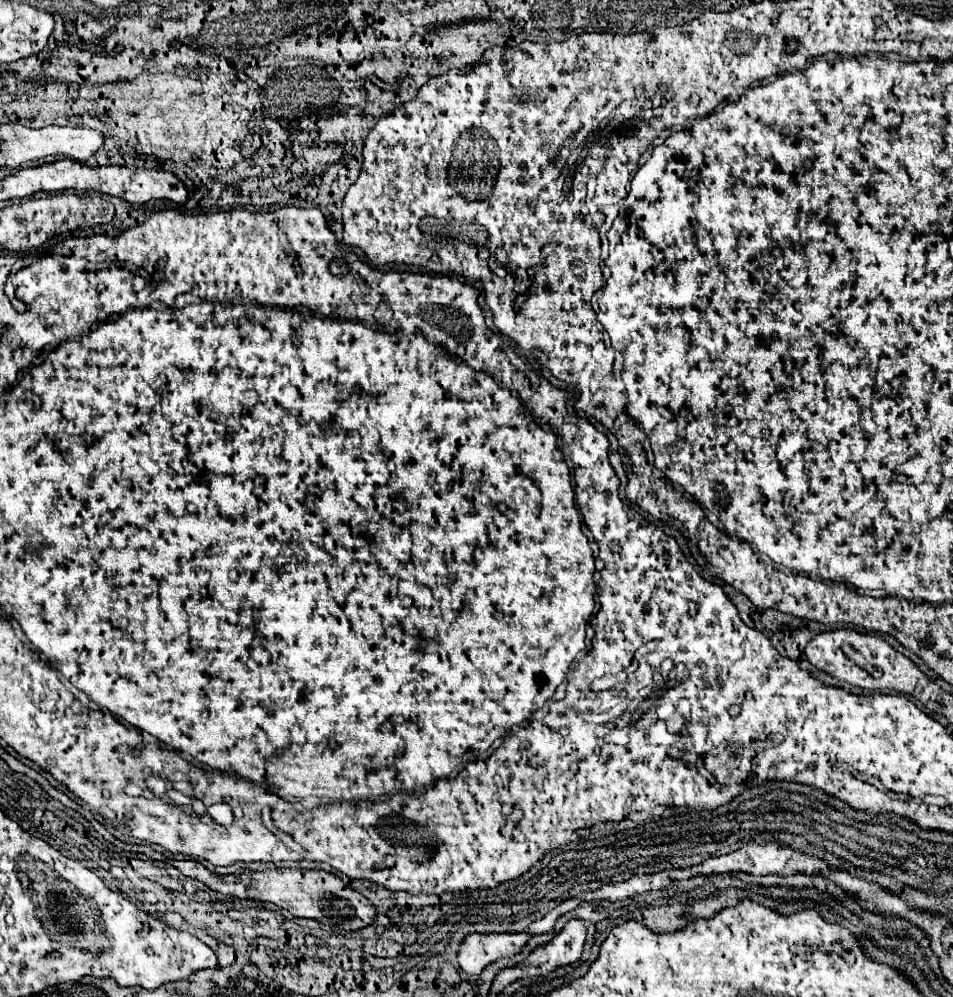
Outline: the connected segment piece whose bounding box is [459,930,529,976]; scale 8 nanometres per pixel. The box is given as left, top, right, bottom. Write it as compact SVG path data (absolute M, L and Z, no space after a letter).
M529 930L521 934L471 934L459 948L459 964L467 974L477 976L497 958L519 954L527 940Z

